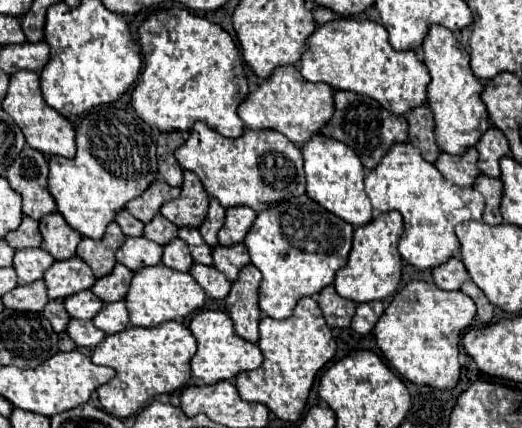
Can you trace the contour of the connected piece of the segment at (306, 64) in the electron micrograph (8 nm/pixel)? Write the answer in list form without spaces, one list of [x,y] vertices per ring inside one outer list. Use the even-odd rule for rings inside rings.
[[[334,18],[326,24],[318,24],[308,36],[306,50],[296,68],[310,82],[326,82],[336,90],[352,90],[374,98],[392,114],[406,114],[422,106],[430,82],[424,62],[420,62],[412,50],[392,50],[382,24],[354,18]]]

